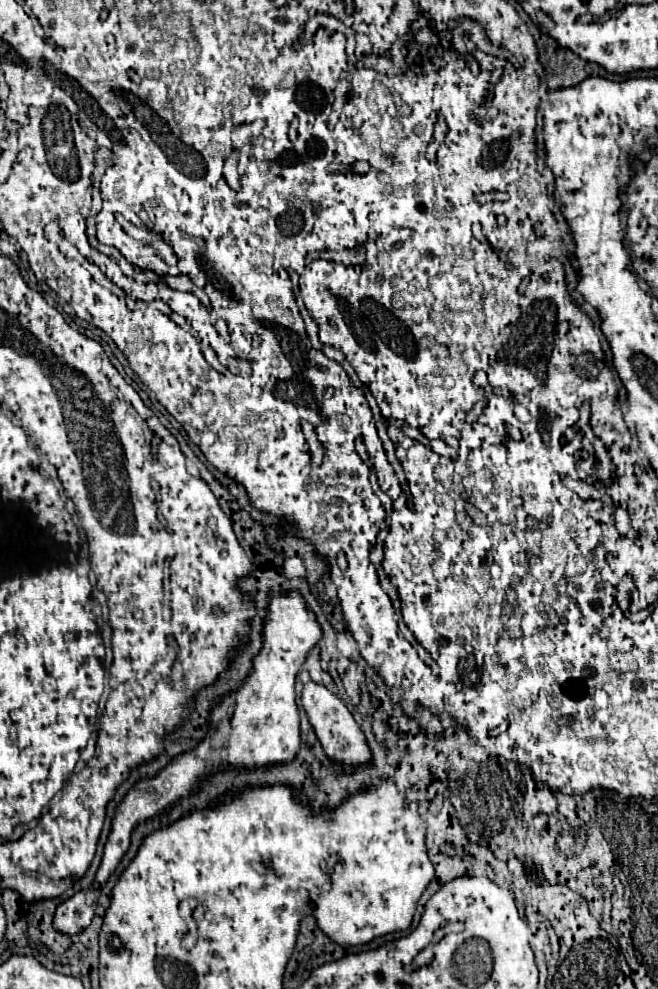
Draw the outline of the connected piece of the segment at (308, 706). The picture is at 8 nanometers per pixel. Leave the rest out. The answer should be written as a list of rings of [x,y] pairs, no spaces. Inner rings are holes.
[[[307,682],[303,688],[303,708],[307,712],[307,716],[311,718],[311,726],[317,732],[317,738],[323,744],[325,754],[335,760],[335,762],[347,762],[351,766],[357,764],[365,764],[371,760],[371,750],[363,738],[363,732],[359,728],[359,724],[355,722],[353,714],[347,710],[347,706],[325,686],[317,684],[317,682]]]

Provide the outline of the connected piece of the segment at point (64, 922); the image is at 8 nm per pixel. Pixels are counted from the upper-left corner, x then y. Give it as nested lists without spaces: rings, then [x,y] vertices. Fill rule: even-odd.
[[[81,892],[81,898],[79,900],[79,894],[71,898],[67,898],[65,902],[61,902],[55,910],[55,918],[53,918],[53,926],[55,930],[63,932],[63,934],[79,934],[83,928],[87,928],[91,924],[91,918],[95,912],[91,910],[85,910],[85,892]]]

